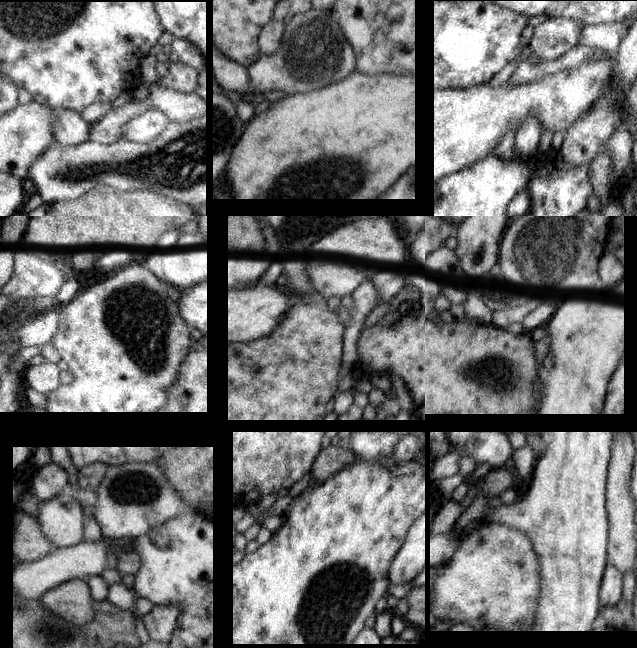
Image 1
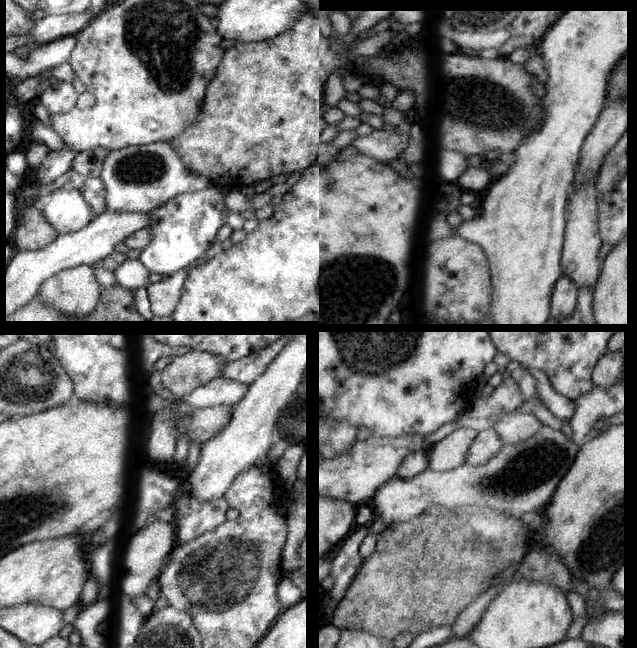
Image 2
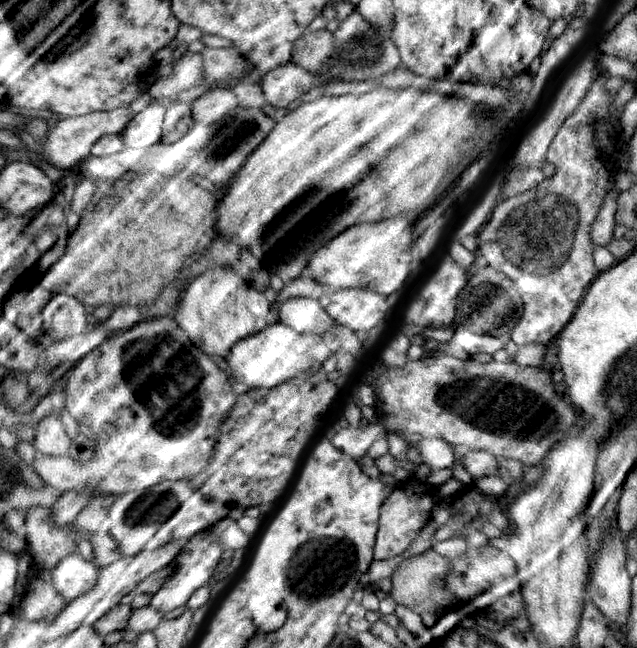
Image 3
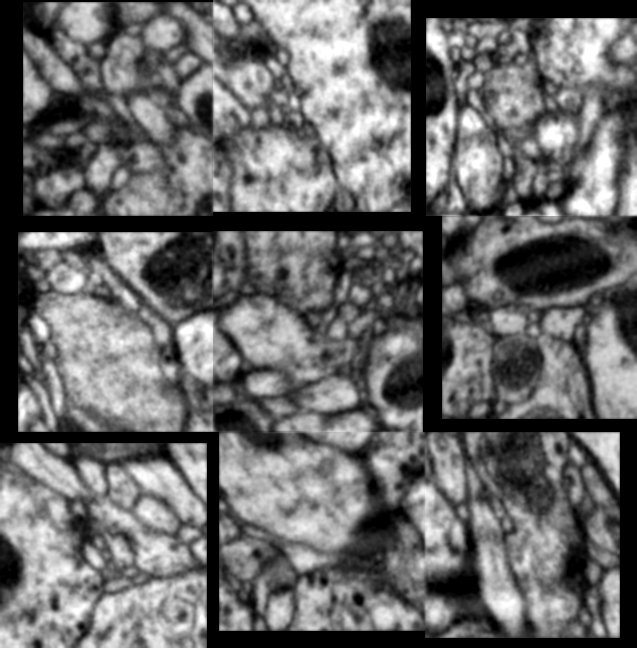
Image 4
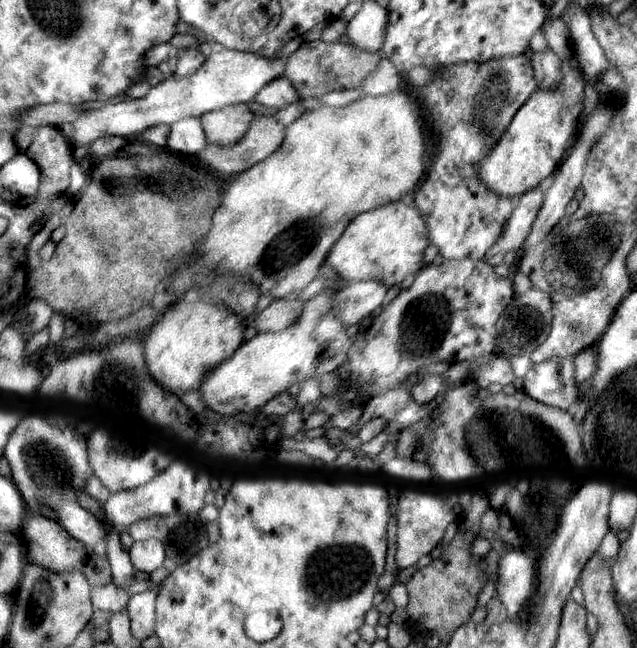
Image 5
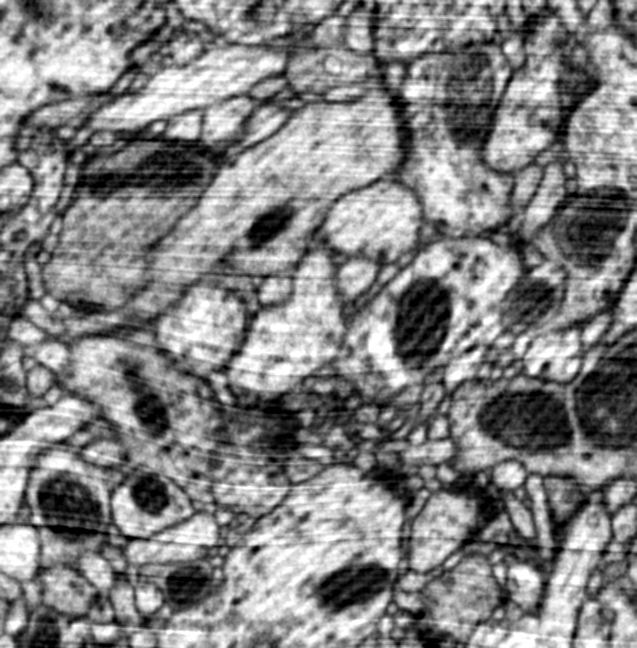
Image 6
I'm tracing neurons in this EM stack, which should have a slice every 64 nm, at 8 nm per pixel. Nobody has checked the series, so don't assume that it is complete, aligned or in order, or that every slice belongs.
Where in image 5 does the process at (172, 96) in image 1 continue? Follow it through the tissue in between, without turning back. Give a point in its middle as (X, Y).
(224, 126)

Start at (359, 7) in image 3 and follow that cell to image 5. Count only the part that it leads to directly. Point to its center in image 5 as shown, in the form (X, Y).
(366, 28)

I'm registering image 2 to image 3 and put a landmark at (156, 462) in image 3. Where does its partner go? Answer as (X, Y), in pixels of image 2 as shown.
(153, 119)

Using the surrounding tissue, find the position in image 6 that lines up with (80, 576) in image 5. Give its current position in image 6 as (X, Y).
(84, 613)

